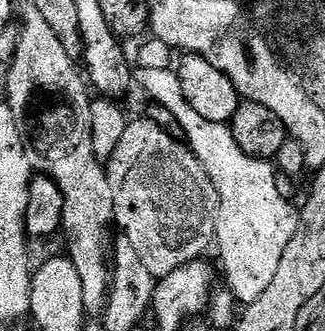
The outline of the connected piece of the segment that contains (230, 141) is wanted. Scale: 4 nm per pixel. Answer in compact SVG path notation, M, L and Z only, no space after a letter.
M153 37L147 41L136 54L138 67L133 69L133 83L138 88L140 86L151 101L175 115L186 134L187 145L206 168L220 201L214 246L217 251L220 249L222 278L228 281L226 290L237 303L241 307L249 306L258 300L258 296L262 296L262 292L266 292L278 273L282 252L286 252L286 244L290 244L290 240L294 240L294 232L298 232L300 211L278 193L278 170L272 167L275 165L271 161L246 156L246 152L238 148L238 140L234 140L231 129L225 123L203 119L190 107L182 90L179 73L173 70L174 51L170 44L162 44L162 40Z

